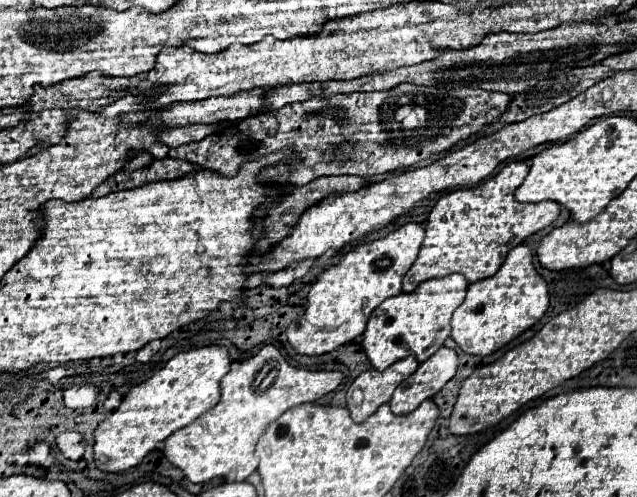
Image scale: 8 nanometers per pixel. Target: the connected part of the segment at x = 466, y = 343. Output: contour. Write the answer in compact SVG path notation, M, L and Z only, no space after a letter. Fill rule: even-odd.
M519 244L507 254L497 274L469 284L463 304L453 312L451 338L463 352L473 356L487 356L517 338L523 330L531 328L545 314L547 306L547 282L535 270L529 246Z

